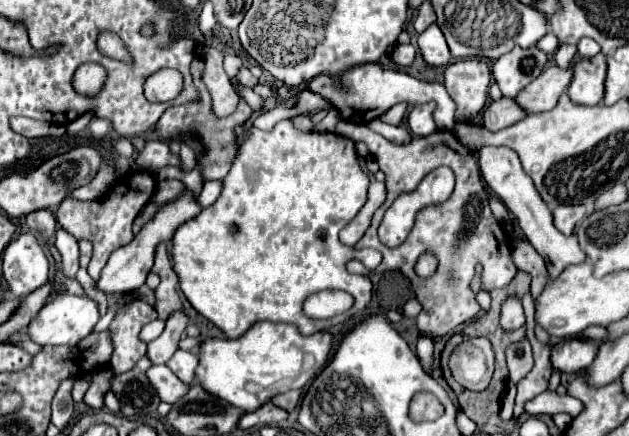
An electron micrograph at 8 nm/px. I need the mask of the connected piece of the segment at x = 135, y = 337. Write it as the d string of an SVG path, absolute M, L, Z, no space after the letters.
M143 300L127 302L127 306L115 316L115 320L109 324L113 342L109 366L113 374L131 370L137 364L137 360L145 356L147 344L139 340L139 332L147 322L155 318L157 318L155 308Z

